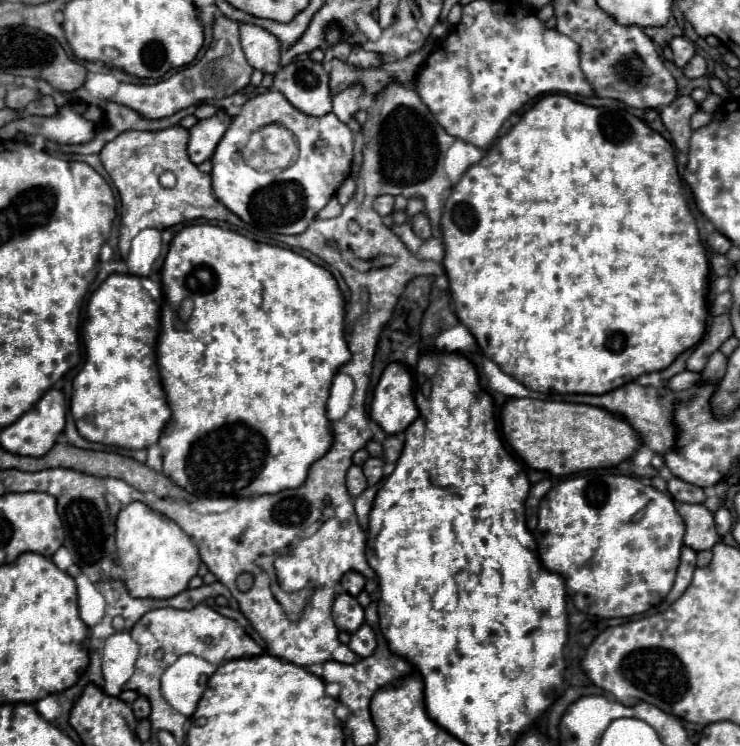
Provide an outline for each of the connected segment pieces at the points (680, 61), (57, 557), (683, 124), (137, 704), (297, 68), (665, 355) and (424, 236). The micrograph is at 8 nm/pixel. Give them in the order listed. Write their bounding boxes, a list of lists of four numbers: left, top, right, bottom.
[[670,37,694,69],[52,547,74,571],[660,97,698,153],[132,697,150,719],[272,63,332,117],[440,93,709,395],[410,213,432,241]]

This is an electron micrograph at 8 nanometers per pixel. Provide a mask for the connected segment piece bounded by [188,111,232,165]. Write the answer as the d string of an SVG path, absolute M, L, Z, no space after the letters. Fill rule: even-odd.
M216 113L210 119L202 119L198 121L192 129L190 129L190 141L188 141L188 155L192 163L202 163L206 159L210 159L216 151L218 141L222 139L222 135L226 133L228 125L230 125L230 117L226 113Z

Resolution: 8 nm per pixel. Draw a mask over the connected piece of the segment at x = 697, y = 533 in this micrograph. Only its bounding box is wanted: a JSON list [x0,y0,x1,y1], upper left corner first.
[678,503,720,551]

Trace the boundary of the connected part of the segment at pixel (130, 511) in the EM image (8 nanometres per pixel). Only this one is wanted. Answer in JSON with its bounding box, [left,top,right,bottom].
[116,501,200,597]

